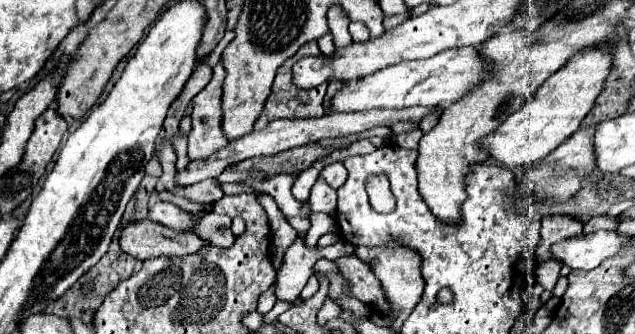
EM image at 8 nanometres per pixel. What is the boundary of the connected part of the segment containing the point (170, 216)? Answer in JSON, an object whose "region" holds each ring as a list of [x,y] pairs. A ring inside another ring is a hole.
{"region":[[[167,201],[153,203],[149,207],[149,219],[159,225],[167,225],[169,229],[191,229],[189,213]]]}

